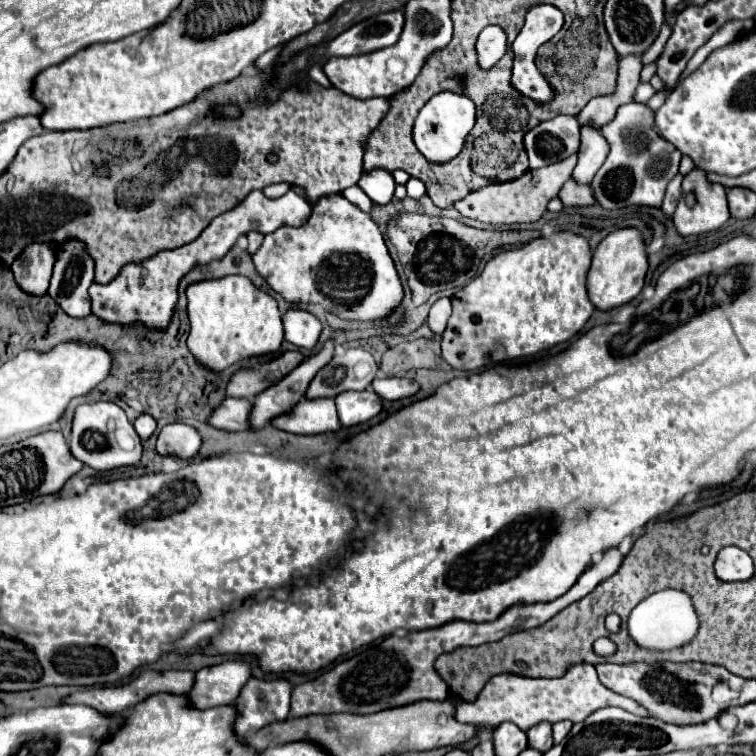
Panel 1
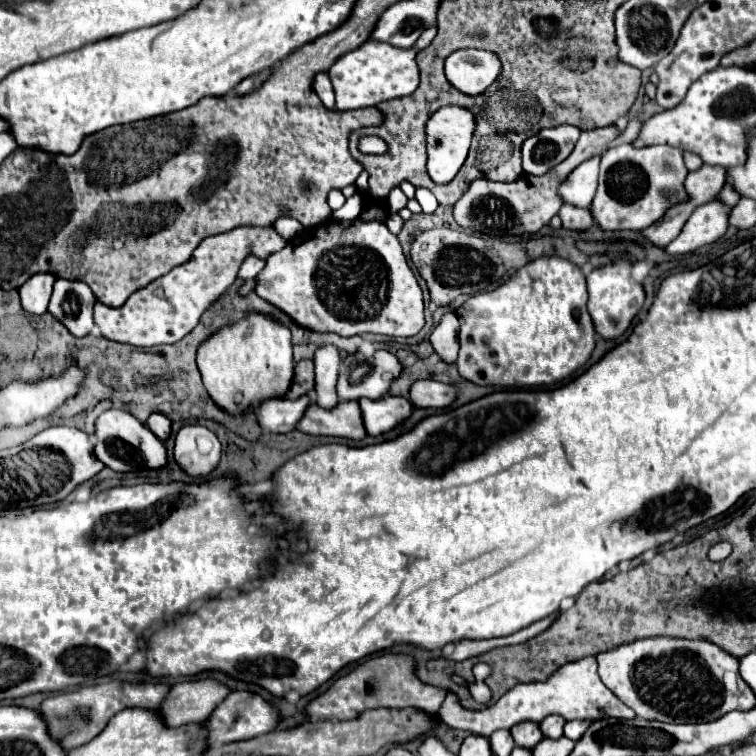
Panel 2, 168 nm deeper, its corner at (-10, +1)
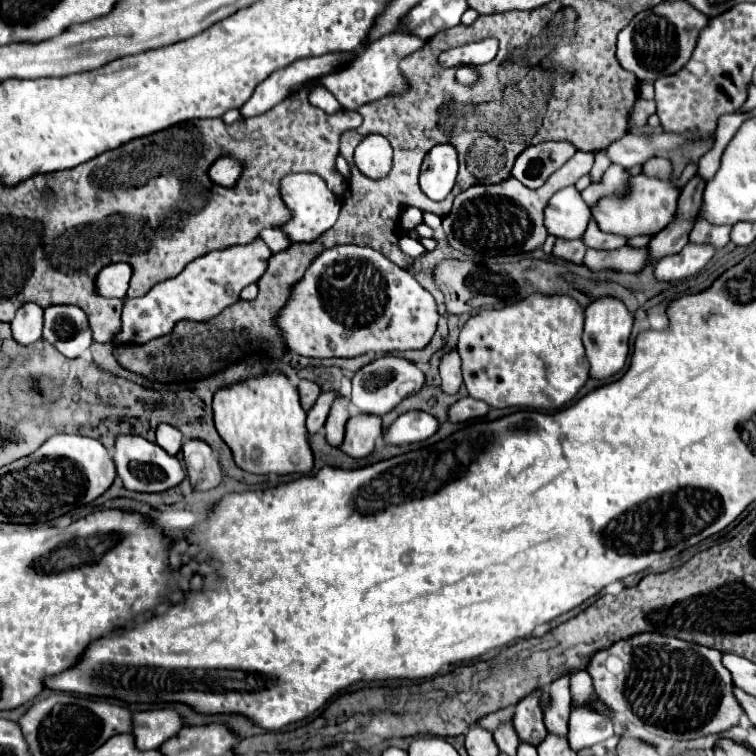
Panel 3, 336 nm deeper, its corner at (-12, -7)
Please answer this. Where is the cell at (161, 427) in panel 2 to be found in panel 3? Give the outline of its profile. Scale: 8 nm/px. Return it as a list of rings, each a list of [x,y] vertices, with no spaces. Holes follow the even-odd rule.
[[[158,425],[156,443],[170,455],[178,455],[182,445],[182,433],[172,425]]]

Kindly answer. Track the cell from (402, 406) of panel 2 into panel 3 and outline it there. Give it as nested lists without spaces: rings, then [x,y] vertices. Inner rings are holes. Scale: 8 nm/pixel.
[[[408,411],[400,415],[390,429],[386,431],[386,443],[390,445],[408,445],[408,443],[420,443],[432,437],[438,431],[440,423],[424,413],[424,411]]]

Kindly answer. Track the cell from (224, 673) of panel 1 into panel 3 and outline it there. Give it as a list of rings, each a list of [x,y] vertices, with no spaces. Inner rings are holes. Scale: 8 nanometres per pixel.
[[[150,709],[132,715],[132,735],[140,751],[158,749],[166,739],[176,735],[180,727],[182,721],[176,711]]]

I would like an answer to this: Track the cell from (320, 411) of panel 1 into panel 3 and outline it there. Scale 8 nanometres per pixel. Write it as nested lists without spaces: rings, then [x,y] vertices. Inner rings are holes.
[[[356,415],[346,423],[342,451],[350,457],[366,457],[374,451],[376,439],[382,435],[382,419],[376,415]]]

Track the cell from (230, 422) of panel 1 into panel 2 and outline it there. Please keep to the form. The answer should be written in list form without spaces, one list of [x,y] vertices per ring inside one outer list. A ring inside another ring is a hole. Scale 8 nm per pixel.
[[[302,395],[300,399],[268,399],[258,405],[258,425],[270,433],[290,433],[304,415],[310,399]]]

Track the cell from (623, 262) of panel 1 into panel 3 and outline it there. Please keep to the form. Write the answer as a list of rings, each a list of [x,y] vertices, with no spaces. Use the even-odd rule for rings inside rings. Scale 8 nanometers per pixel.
[[[602,297],[584,311],[582,341],[584,341],[584,349],[586,349],[586,359],[590,363],[592,379],[610,379],[626,365],[628,337],[632,331],[632,321],[634,321],[634,317],[626,309],[626,305],[622,301],[616,301],[614,297]]]

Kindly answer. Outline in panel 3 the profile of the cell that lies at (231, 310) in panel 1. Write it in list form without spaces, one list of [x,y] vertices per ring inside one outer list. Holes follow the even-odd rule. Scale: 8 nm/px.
[[[282,373],[246,379],[214,395],[216,431],[230,447],[236,465],[254,475],[306,475],[312,471],[314,455],[304,421],[306,411],[300,407],[298,391]]]

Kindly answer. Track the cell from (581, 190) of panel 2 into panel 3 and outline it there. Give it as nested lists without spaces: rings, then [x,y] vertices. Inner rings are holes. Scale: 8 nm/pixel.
[[[566,187],[552,195],[544,209],[544,227],[556,239],[580,239],[590,221],[590,207],[576,187]]]

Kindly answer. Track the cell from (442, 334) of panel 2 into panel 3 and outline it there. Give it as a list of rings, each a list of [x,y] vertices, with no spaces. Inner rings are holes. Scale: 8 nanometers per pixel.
[[[456,351],[442,357],[440,377],[442,377],[442,391],[446,395],[458,393],[458,389],[462,385],[462,369],[460,369],[460,357]]]

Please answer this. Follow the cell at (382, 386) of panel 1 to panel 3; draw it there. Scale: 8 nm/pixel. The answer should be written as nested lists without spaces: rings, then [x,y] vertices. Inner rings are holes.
[[[466,397],[466,399],[460,399],[458,403],[454,403],[450,407],[448,417],[452,423],[464,423],[470,419],[484,417],[484,415],[488,415],[488,411],[490,411],[490,407],[484,401],[476,401],[472,397]]]

